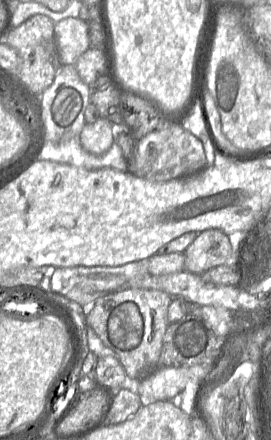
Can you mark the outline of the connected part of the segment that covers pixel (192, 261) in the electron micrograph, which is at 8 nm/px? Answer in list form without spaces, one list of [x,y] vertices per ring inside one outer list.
[[[219,229],[204,230],[198,233],[183,254],[185,256],[184,271],[201,275],[228,262],[231,254],[229,235]]]

